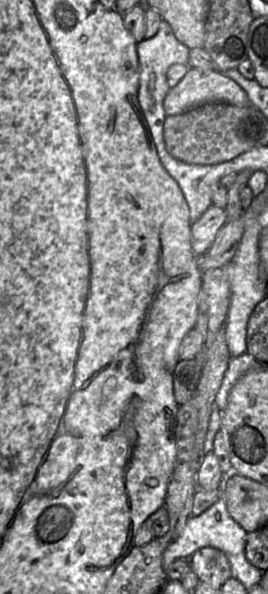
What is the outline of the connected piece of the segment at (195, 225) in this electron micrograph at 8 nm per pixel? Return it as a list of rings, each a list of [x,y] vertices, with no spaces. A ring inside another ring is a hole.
[[[212,204],[199,219],[192,222],[191,246],[200,261],[227,220],[226,210]]]

